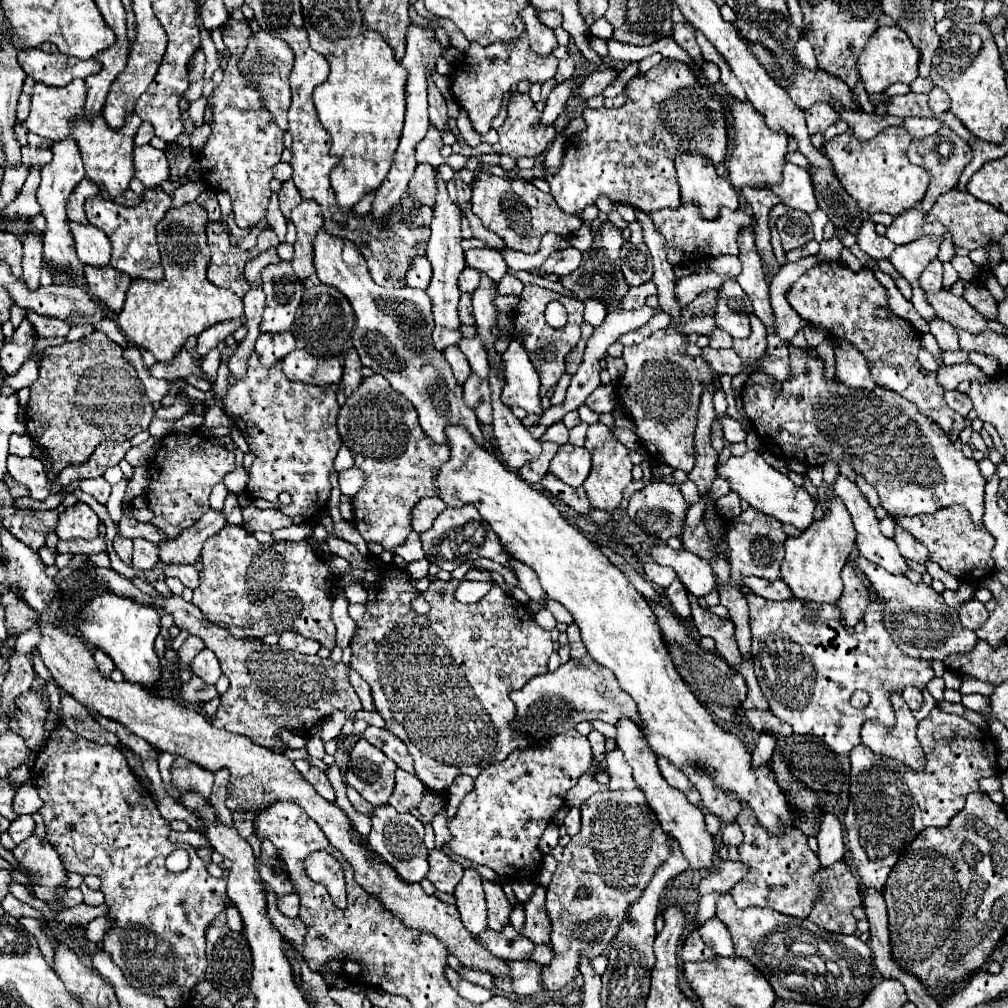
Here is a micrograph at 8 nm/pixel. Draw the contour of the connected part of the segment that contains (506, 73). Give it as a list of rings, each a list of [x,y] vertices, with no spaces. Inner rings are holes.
[[[523,33],[515,43],[493,43],[487,47],[479,47],[471,43],[471,47],[463,53],[463,59],[457,63],[457,73],[451,73],[451,93],[459,107],[463,107],[473,123],[473,129],[479,135],[485,135],[491,129],[491,121],[497,117],[499,107],[503,103],[503,95],[511,91],[513,85],[521,81],[529,83],[545,83],[557,71],[557,59],[539,57],[529,47],[529,37]]]

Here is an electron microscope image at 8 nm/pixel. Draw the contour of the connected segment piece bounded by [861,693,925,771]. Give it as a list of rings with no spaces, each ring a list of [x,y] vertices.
[[[893,693],[891,703],[895,709],[895,717],[897,717],[895,729],[887,731],[877,721],[865,721],[865,725],[861,729],[861,741],[865,747],[869,747],[871,751],[875,751],[879,755],[897,759],[897,761],[905,763],[907,767],[911,767],[913,771],[923,771],[925,755],[919,745],[919,739],[915,735],[917,719],[913,717],[911,709],[907,707],[907,703],[903,701],[901,695]]]

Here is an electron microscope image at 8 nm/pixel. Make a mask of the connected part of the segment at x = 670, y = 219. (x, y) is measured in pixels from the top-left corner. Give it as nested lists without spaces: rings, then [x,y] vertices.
[[[683,203],[677,211],[653,211],[649,213],[651,221],[655,223],[655,229],[665,239],[667,247],[667,261],[671,265],[683,265],[689,259],[703,259],[703,257],[721,257],[721,255],[737,255],[737,237],[745,227],[757,227],[755,217],[747,215],[745,211],[731,211],[721,209],[721,215],[713,221],[707,221],[699,215],[697,207],[691,203]]]

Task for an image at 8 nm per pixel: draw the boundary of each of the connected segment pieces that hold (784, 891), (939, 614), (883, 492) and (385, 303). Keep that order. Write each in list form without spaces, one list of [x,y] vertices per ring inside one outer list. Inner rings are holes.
[[[743,807],[737,825],[741,827],[745,839],[739,845],[739,855],[745,865],[751,867],[751,871],[731,889],[731,895],[737,903],[737,907],[769,907],[777,913],[791,915],[797,919],[805,919],[819,897],[819,889],[813,883],[811,875],[817,873],[819,859],[811,851],[808,838],[799,829],[787,829],[785,835],[773,837],[769,835],[757,821],[757,817],[751,813],[749,807]]]
[[[857,557],[855,565],[867,575],[867,579],[873,583],[873,589],[881,599],[885,599],[885,627],[891,635],[891,639],[897,643],[897,647],[909,655],[909,657],[923,657],[929,661],[945,661],[945,657],[951,655],[963,655],[971,653],[975,649],[975,637],[973,631],[965,629],[959,621],[959,615],[955,609],[951,609],[939,593],[933,591],[933,587],[925,583],[911,583],[907,577],[891,575],[883,567],[867,561],[865,557]]]
[[[791,345],[791,379],[781,383],[781,391],[775,393],[775,379],[771,375],[755,373],[745,381],[741,397],[761,445],[771,455],[785,461],[795,459],[805,465],[821,465],[825,461],[845,459],[877,489],[881,505],[893,517],[923,515],[945,509],[947,505],[963,505],[975,525],[983,525],[985,477],[979,471],[979,463],[975,459],[967,459],[959,441],[951,443],[939,425],[921,415],[917,407],[901,395],[881,387],[873,391],[847,389],[839,381],[829,385],[823,377],[823,361],[815,357],[815,351],[803,351]]]
[[[319,229],[313,241],[315,273],[325,285],[337,287],[353,305],[357,323],[353,329],[353,347],[361,363],[383,375],[393,389],[403,393],[419,413],[419,423],[427,437],[435,443],[447,445],[445,427],[449,423],[463,425],[479,445],[485,445],[475,411],[463,403],[463,389],[457,385],[451,367],[441,351],[435,351],[431,341],[433,315],[431,301],[423,289],[385,289],[373,283],[363,253],[351,241],[327,235]]]

